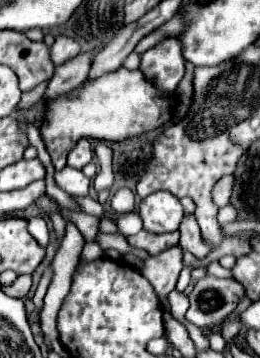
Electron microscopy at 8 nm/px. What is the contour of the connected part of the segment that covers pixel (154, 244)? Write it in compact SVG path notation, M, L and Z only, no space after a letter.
M140 231L132 237L128 237L128 243L132 247L140 247L140 249L146 249L150 255L158 255L174 245L178 245L178 239L180 239L180 233L174 231L174 233L164 233L164 235L154 235L154 233L148 233L148 231Z

